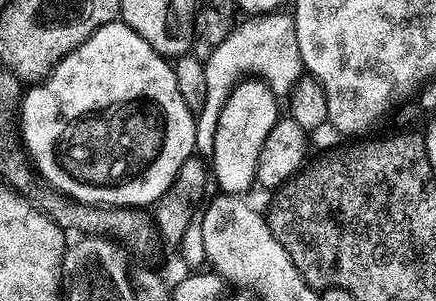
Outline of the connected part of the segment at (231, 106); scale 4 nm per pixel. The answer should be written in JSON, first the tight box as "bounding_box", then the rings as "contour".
{"bounding_box":[208,77,280,196],"contour":[[[246,77],[234,84],[224,109],[220,109],[220,121],[216,121],[216,142],[208,156],[212,168],[213,182],[218,182],[217,190],[227,195],[241,196],[258,177],[260,149],[264,149],[264,137],[272,133],[280,118],[279,96],[272,93],[269,83],[261,77]]]}

